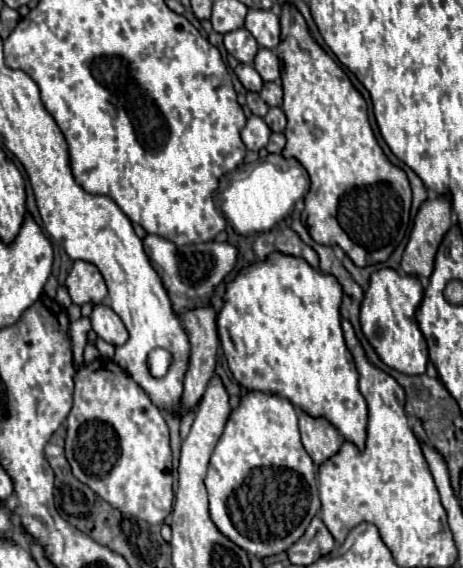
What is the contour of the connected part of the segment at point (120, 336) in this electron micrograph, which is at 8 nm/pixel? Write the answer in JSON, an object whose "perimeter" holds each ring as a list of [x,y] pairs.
{"perimeter":[[[102,304],[94,306],[90,320],[92,320],[92,330],[98,334],[98,338],[114,346],[126,344],[128,340],[126,326],[122,324],[120,316],[110,306],[102,306]]]}

